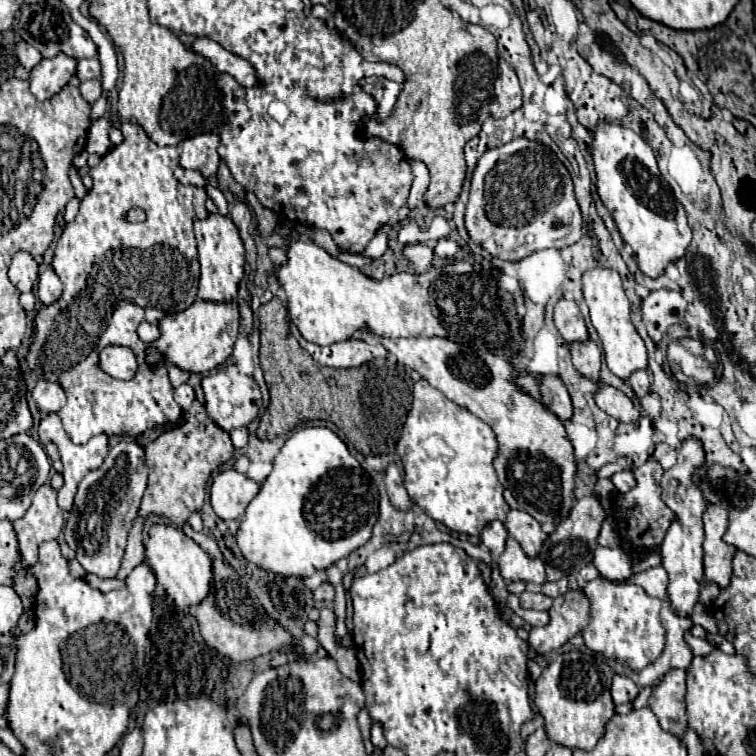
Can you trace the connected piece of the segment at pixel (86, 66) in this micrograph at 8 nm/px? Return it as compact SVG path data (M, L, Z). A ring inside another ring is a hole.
M83 58L77 60L77 78L83 82L87 78L101 78L101 68L97 58Z

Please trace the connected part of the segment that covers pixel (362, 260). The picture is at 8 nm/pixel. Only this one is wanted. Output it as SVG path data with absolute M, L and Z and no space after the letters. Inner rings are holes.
M339 250L338 252L337 259L339 259L340 261L344 263L347 263L351 266L355 266L358 268L361 268L364 265L371 262L370 258L363 257L361 255L345 253L345 252L342 252L341 250Z

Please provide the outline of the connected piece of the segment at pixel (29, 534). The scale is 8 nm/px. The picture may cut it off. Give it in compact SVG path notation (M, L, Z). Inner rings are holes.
M41 486L33 498L31 508L27 514L13 522L17 538L19 538L19 552L21 552L21 566L29 568L37 560L37 548L45 540L55 540L63 528L63 512L55 500L57 492L51 486Z

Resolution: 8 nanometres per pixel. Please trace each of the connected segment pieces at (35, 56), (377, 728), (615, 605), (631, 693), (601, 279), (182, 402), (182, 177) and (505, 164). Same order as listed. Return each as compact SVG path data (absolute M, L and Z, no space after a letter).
M17 42L15 44L15 50L13 50L13 54L15 54L15 58L19 60L19 64L25 68L25 70L31 70L37 62L41 62L41 54L39 54L39 50L35 50L33 46L29 46L27 42Z
M373 722L373 726L371 726L371 742L373 742L373 746L379 746L379 748L385 748L387 746L387 740L383 736L381 722Z
M595 578L583 586L583 594L591 602L589 624L581 630L585 646L605 658L627 664L631 670L643 670L653 664L665 648L665 630L661 626L661 600L649 598L641 586L613 584L605 578Z
M615 674L613 676L613 684L611 684L611 698L615 704L625 704L625 702L633 702L635 696L637 696L639 688L637 684L627 678L627 676L619 676Z
M593 268L593 270L587 270L581 280L583 280L583 298L585 298L587 306L589 306L591 324L595 326L595 330L599 334L599 340L603 344L607 368L615 376L619 376L621 380L627 382L631 372L647 368L647 348L645 348L641 336L637 334L635 326L631 324L629 300L627 300L625 292L623 292L621 278L619 278L619 274L615 270Z
M181 384L179 388L175 388L175 402L183 408L183 410L189 410L191 404L195 400L195 392L189 384Z
M177 168L175 170L175 178L181 182L181 184L187 184L187 186L199 186L199 188L205 188L209 184L209 180L195 172L195 170L183 170L183 168Z
M527 138L487 150L473 170L465 228L475 244L501 260L521 260L537 250L575 244L581 238L581 210L567 168L547 146Z

